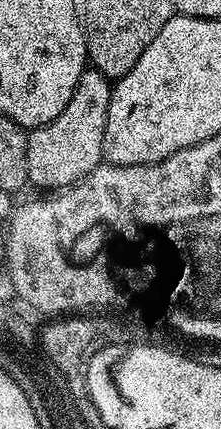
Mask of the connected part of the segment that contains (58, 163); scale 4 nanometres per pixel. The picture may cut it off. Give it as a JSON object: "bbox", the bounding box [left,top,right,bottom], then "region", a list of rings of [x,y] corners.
{"bbox":[28,66,112,190],"region":[[[93,66],[83,72],[68,106],[52,122],[28,132],[28,178],[33,187],[61,190],[92,174],[104,160],[112,81]]]}

